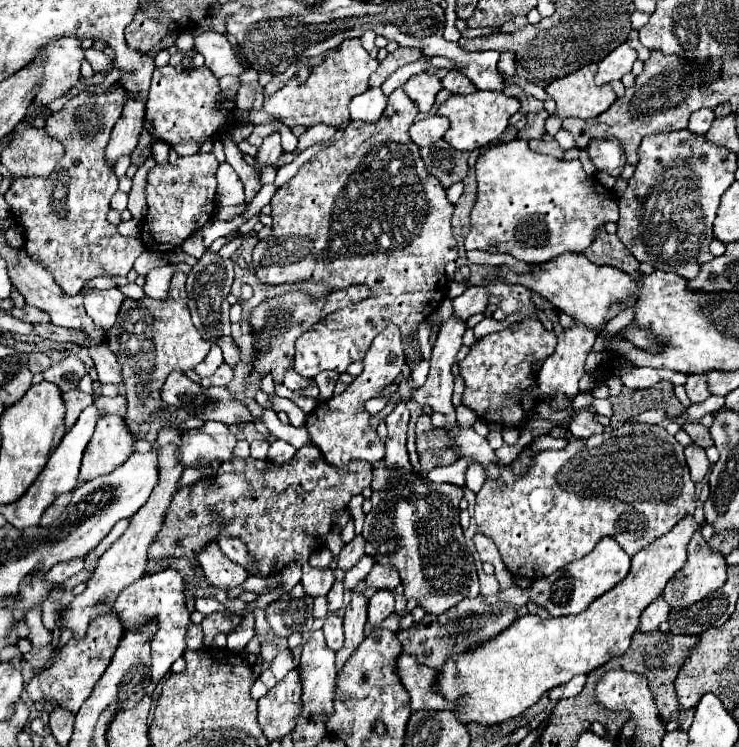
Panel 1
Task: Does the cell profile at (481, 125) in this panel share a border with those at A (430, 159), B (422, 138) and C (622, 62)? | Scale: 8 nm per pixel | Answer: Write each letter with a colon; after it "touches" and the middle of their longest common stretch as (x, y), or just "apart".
A: touches (453, 146)
B: touches (448, 120)
C: apart

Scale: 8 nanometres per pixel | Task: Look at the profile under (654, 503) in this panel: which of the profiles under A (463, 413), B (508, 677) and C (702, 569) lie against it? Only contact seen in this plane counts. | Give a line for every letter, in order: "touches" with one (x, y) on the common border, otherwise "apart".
A: touches (457, 425)
B: touches (662, 535)
C: apart

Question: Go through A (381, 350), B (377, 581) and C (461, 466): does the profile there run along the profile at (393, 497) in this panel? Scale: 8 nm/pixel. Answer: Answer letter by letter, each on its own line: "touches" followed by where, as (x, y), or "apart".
A: touches (384, 454)
B: touches (392, 568)
C: touches (442, 482)

